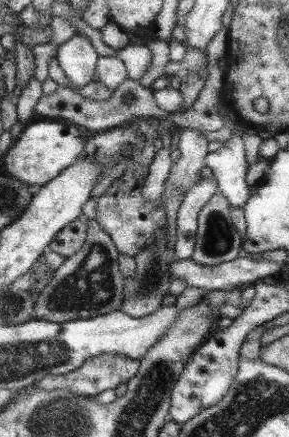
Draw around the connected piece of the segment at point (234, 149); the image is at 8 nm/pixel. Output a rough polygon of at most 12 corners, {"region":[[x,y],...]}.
{"region":[[242,128],[205,157],[223,193],[244,208],[250,197]]}

